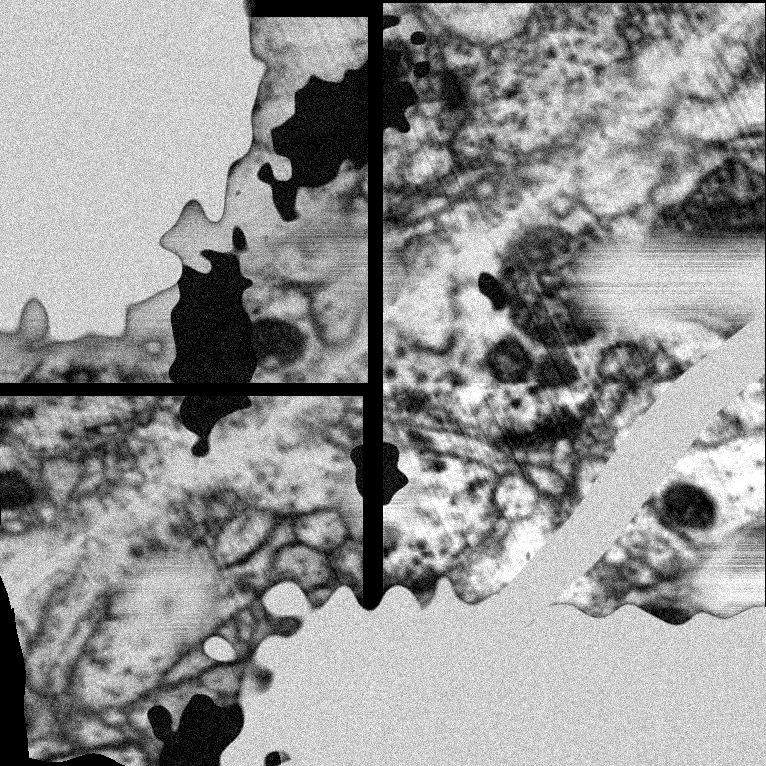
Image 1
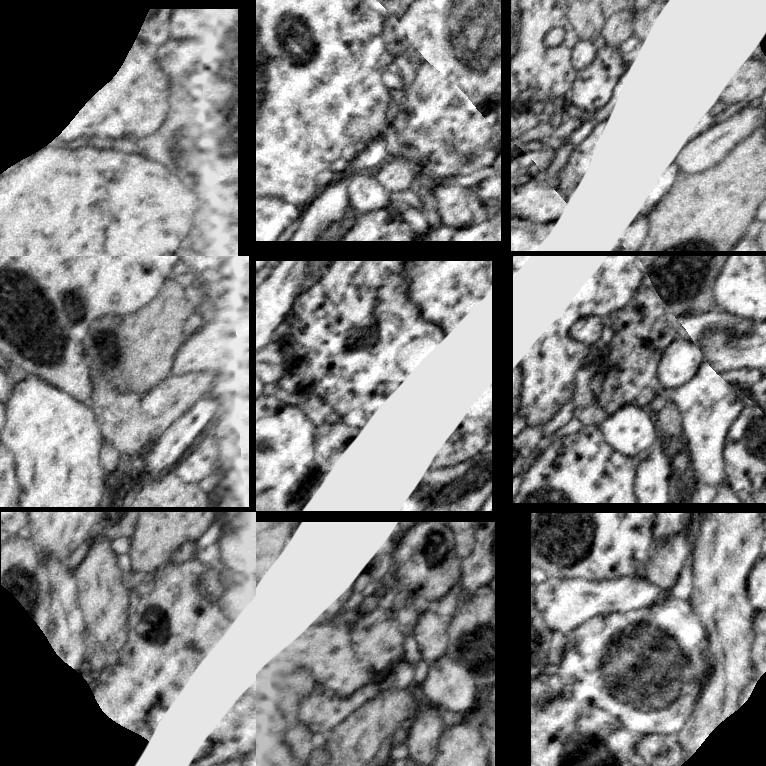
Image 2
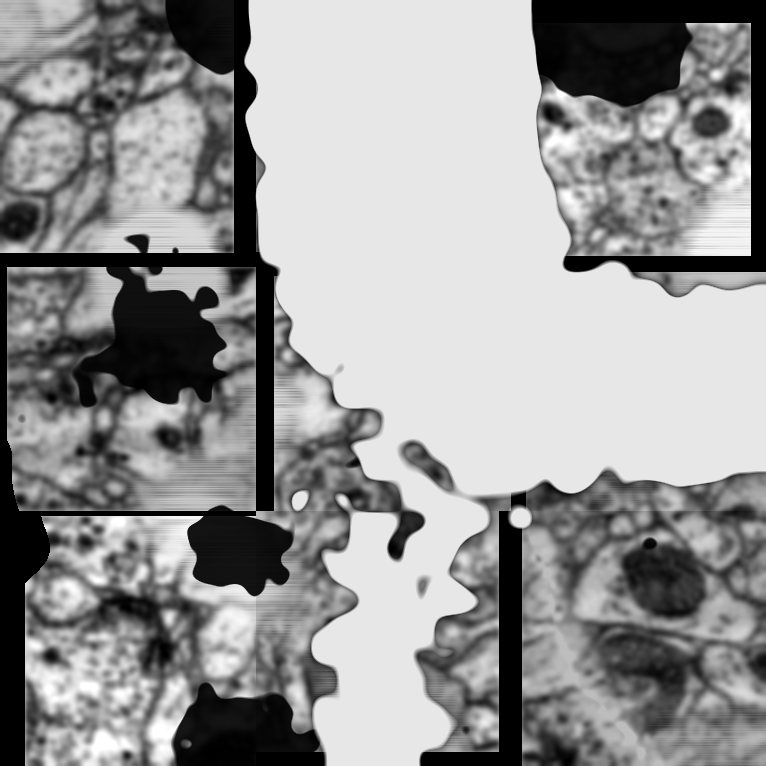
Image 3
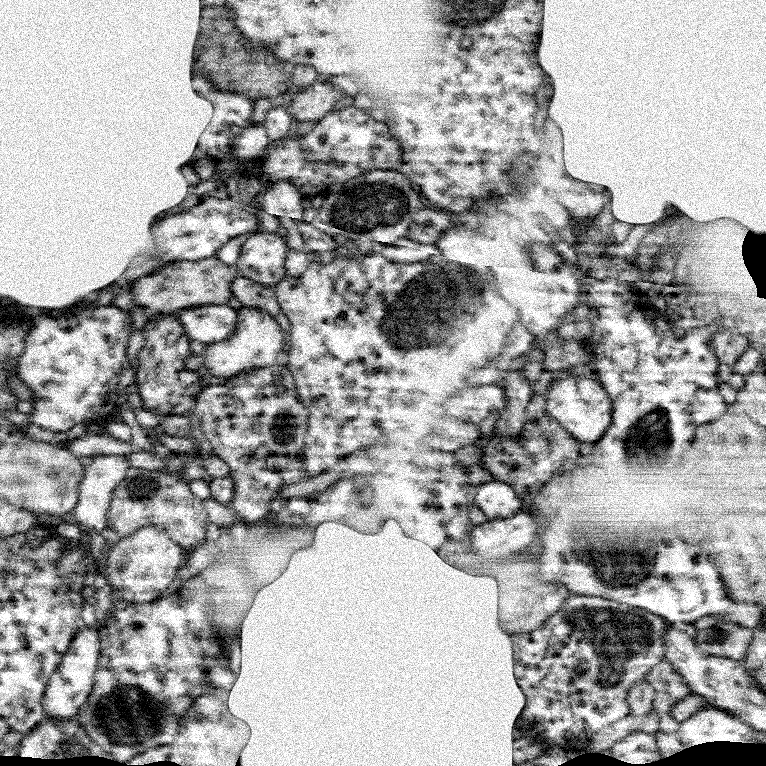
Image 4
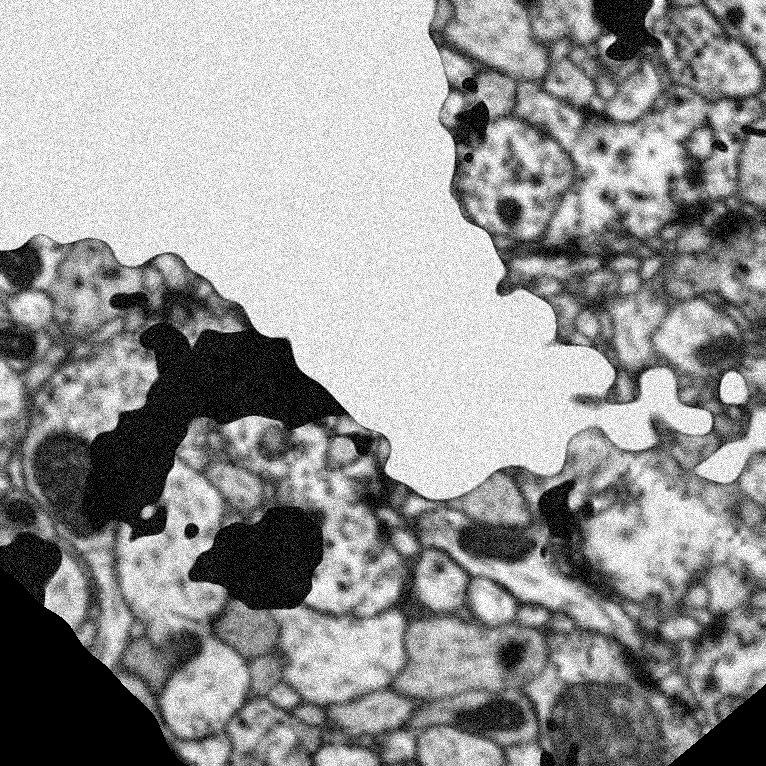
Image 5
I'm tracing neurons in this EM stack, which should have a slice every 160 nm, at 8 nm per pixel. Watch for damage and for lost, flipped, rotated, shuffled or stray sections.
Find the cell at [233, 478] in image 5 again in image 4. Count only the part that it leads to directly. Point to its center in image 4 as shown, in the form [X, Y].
[311, 104]

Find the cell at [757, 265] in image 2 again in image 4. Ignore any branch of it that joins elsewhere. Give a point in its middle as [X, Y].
[651, 376]

